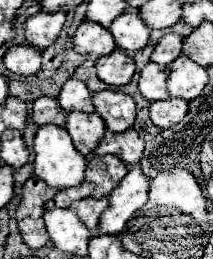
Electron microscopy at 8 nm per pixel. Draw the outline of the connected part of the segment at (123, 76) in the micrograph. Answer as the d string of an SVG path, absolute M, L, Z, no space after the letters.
M116 49L110 55L100 57L96 63L96 75L108 85L116 85L116 87L126 85L130 83L134 73L136 73L134 59L120 49Z

